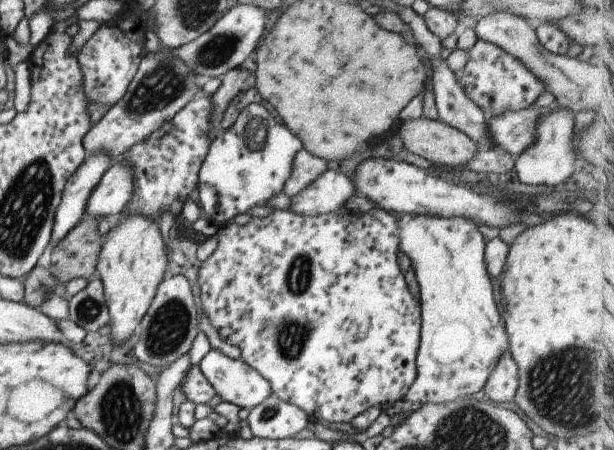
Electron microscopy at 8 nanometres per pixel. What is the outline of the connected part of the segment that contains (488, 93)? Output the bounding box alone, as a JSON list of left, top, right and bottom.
[458,39,548,115]

